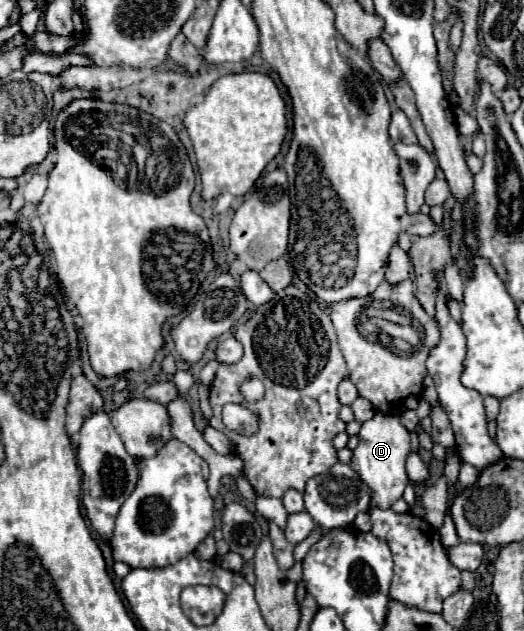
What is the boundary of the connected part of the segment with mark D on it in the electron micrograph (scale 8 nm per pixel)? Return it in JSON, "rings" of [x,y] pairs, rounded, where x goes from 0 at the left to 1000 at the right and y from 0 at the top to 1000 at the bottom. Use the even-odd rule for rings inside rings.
{"rings":[[[718,653],[710,666],[691,672],[683,697],[687,700],[672,716],[668,739],[687,751],[695,767],[710,777],[710,802],[740,808],[756,792],[767,789],[771,773],[779,770],[775,726],[782,719],[782,685],[767,675],[760,659]]]}

